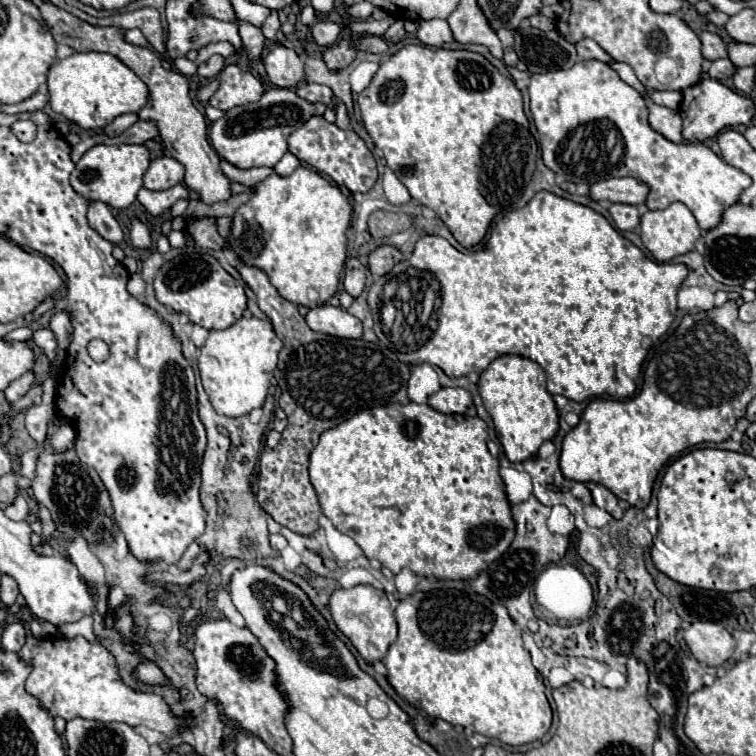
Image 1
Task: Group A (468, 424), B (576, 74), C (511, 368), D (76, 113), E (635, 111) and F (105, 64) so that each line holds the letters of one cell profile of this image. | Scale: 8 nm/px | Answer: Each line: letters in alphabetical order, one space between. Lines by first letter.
A
B E
C
D F

